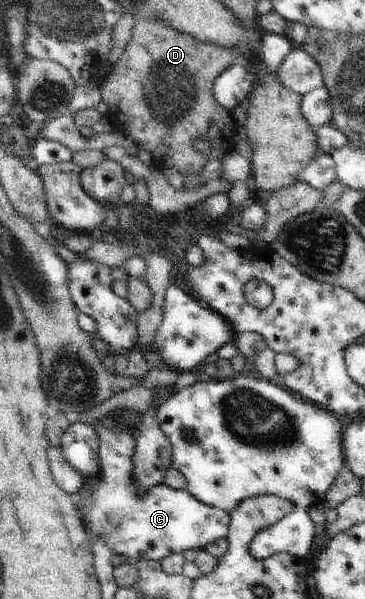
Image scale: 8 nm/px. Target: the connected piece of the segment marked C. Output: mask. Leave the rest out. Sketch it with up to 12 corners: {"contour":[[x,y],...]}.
{"contour":[[95,425],[87,532],[127,564],[205,549],[231,516],[164,483],[135,485],[137,431]]}

